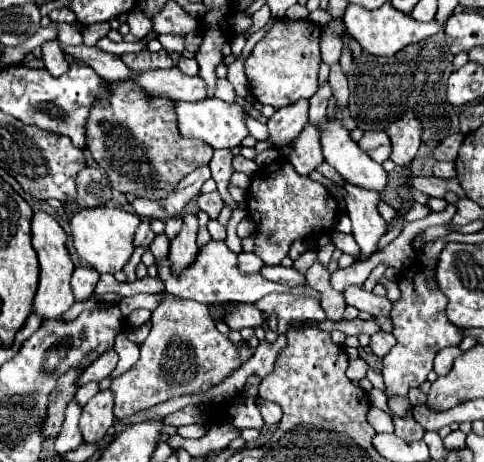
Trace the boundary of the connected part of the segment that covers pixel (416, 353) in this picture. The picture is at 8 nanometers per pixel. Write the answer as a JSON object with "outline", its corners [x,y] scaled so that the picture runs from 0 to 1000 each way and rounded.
{"outline":[[[853,574],[824,595],[824,626],[829,652],[812,656],[808,669],[812,725],[820,747],[791,773],[791,825],[800,855],[841,855],[849,838],[866,838],[882,820],[882,807],[895,799],[899,768],[928,747],[948,747],[957,734],[944,708],[919,686],[919,639],[911,630],[886,634],[878,621],[870,574]]]}

